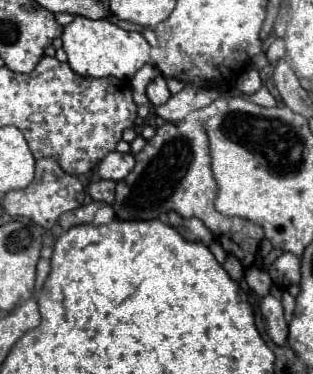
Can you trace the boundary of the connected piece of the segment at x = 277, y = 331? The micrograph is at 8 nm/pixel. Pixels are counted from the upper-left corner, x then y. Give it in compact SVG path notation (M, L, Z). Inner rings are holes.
M273 296L261 298L261 314L263 314L263 322L265 322L269 338L277 346L285 346L287 336L289 336L289 328L287 328L287 322L283 318L281 302L277 298L273 298Z

